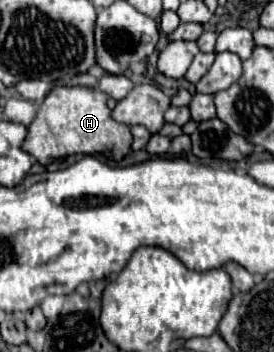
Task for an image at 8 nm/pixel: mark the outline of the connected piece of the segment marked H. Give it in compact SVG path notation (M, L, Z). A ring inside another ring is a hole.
M55 86L41 102L35 120L29 124L23 148L43 166L71 154L101 154L107 160L121 162L131 150L131 132L129 126L111 118L105 92L81 86Z

